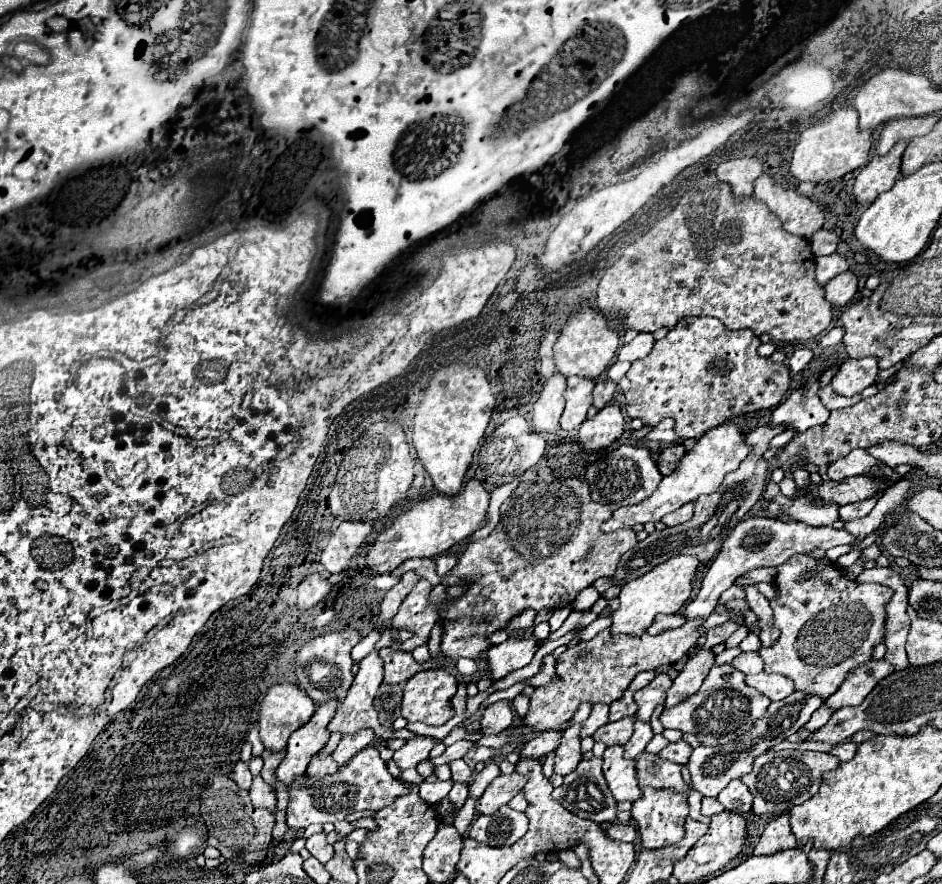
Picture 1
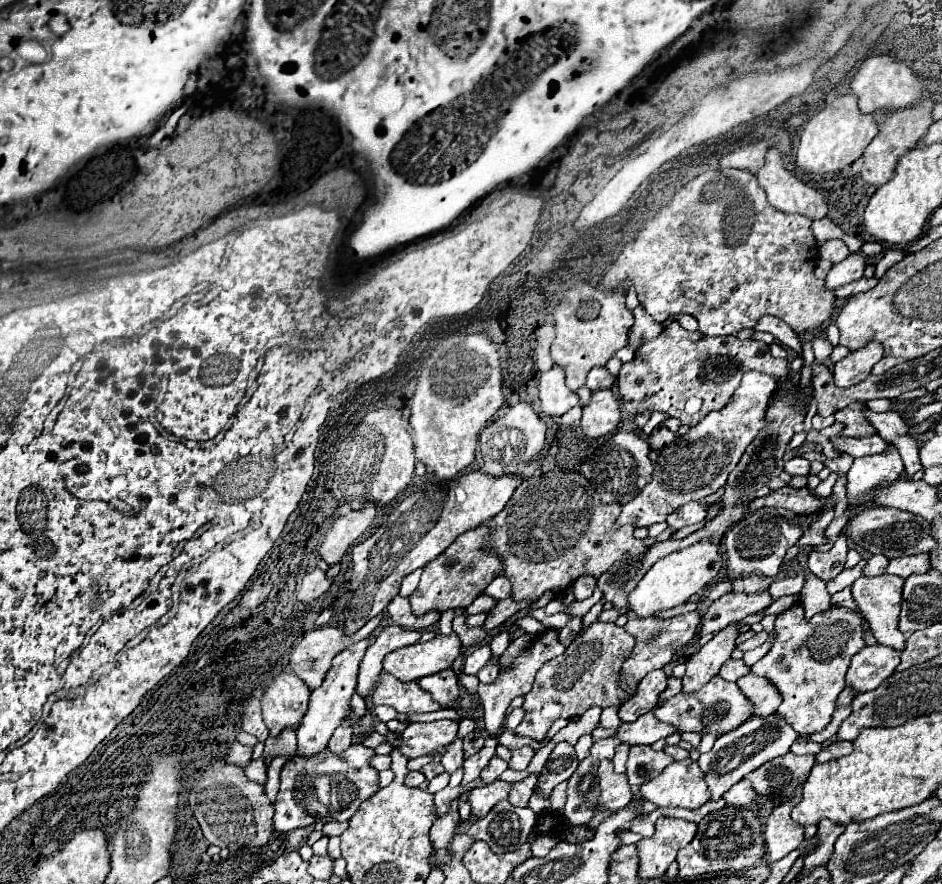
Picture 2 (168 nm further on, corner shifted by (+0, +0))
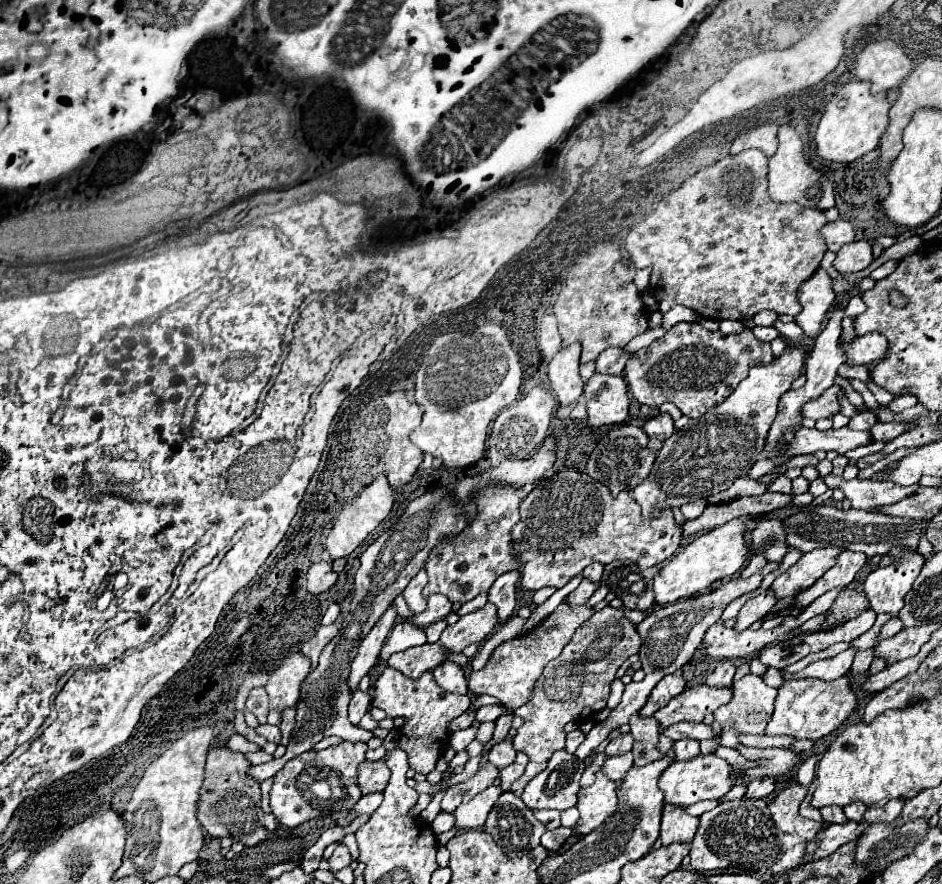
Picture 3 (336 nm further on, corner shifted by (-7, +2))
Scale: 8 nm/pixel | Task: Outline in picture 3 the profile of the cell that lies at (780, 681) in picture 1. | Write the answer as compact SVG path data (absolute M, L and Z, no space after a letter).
M745 675L743 679L733 683L733 697L727 705L719 707L713 715L715 719L721 723L721 737L719 737L719 747L735 747L739 743L739 735L763 735L765 733L765 725L771 719L773 713L773 701L777 697L777 689L771 689L769 685L765 685L765 681L759 675Z

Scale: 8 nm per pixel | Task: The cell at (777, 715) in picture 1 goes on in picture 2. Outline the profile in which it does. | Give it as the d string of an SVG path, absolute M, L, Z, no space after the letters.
M772 713L772 715L766 715L766 717L748 719L748 723L744 723L736 731L720 735L716 739L714 747L708 753L700 755L700 759L698 759L698 765L700 765L702 773L704 773L706 783L708 783L710 799L712 801L718 801L724 795L724 791L728 787L732 787L734 783L738 783L744 775L748 775L750 771L758 769L768 759L786 755L790 751L790 745L794 743L796 737L798 737L798 733L778 713Z

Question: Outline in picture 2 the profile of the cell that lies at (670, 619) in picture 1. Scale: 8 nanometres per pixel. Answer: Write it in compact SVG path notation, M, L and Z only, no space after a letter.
M692 611L692 613L686 613L686 615L680 615L680 617L672 617L672 619L636 619L636 615L630 615L628 617L628 623L626 623L626 629L636 635L638 639L638 645L632 653L632 657L624 663L624 687L628 687L628 695L634 695L634 689L636 689L636 683L650 671L654 669L660 669L664 667L666 663L672 661L672 647L682 647L686 645L694 635L696 635L696 627L700 623L700 613Z

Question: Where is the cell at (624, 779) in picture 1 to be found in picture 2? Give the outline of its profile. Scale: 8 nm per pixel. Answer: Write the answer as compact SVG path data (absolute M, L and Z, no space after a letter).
M604 759L598 767L600 775L600 807L620 811L624 809L632 799L634 793L628 785L628 777L624 773L614 773L614 765L610 759Z

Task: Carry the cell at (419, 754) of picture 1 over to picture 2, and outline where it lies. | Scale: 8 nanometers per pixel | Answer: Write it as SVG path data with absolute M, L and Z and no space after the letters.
M432 721L432 723L410 723L400 735L398 751L408 759L430 755L440 747L450 745L456 739L456 721Z

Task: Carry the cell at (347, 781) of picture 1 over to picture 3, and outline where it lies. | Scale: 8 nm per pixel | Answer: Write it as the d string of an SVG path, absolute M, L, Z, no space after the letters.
M343 741L337 747L323 751L307 751L301 757L289 761L275 777L271 787L271 809L273 815L285 827L299 827L301 823L331 815L335 811L349 811L361 799L359 787L355 785L355 773L359 763L365 759L367 743Z

